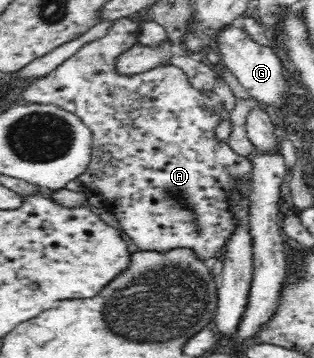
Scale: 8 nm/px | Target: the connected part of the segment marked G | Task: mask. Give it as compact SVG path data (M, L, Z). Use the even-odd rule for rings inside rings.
M234 24L225 25L215 33L216 45L218 45L218 53L224 61L226 68L240 82L240 85L246 88L246 91L256 101L264 105L286 105L288 99L288 89L284 81L284 73L282 73L282 60L279 55L257 41L254 41L250 34L244 29Z

